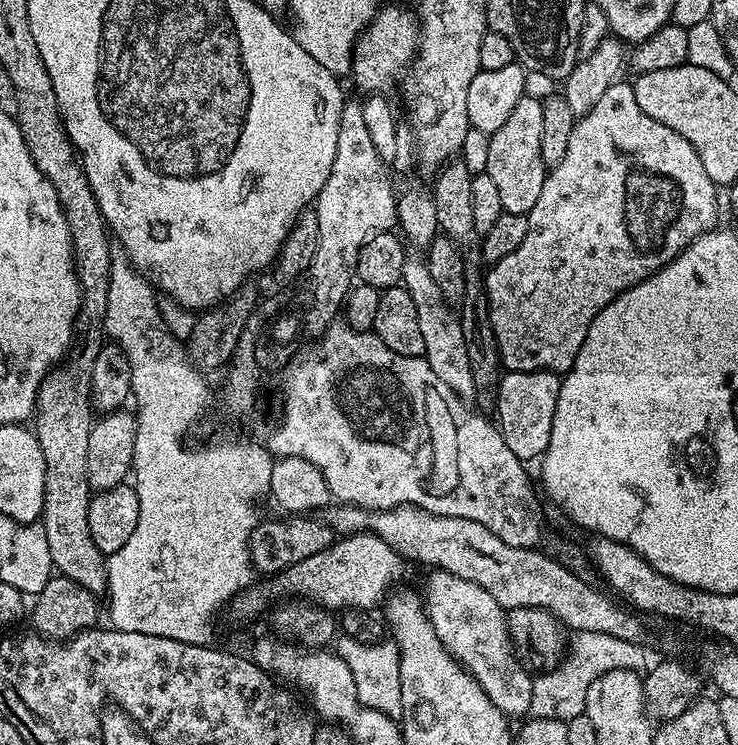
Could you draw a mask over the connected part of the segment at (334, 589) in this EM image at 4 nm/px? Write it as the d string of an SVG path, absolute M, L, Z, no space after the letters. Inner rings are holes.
M353 532L350 536L333 539L332 544L326 546L326 550L318 550L318 554L313 554L311 558L294 562L294 566L275 577L276 588L285 592L285 597L303 598L329 610L372 610L389 595L393 587L392 580L403 574L404 567L404 557L395 552L389 544L382 542L382 538L372 532Z

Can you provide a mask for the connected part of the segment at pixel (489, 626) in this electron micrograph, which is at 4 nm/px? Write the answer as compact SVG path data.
M432 570L427 574L429 575L428 585L422 588L424 610L442 646L446 646L449 654L476 679L478 686L486 690L486 698L490 698L490 702L494 702L494 706L498 706L498 710L502 710L505 716L515 718L523 712L527 713L532 706L534 676L526 667L525 661L516 655L516 650L512 646L512 639L508 633L506 609L475 582L466 582L454 574L439 570Z

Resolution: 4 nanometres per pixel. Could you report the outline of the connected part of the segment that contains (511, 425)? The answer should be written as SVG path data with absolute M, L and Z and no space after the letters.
M505 371L496 387L494 420L506 446L519 460L539 461L550 446L550 430L554 430L554 410L558 410L561 377L554 372Z

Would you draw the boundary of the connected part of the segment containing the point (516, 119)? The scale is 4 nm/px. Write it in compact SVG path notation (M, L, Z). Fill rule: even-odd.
M526 96L514 106L510 118L502 126L498 126L496 132L490 135L490 155L486 161L486 172L490 174L491 180L498 185L498 195L502 198L502 206L505 212L510 214L528 215L528 211L538 202L538 194L542 194L542 182L546 175L546 165L541 153L543 106L541 101L533 96Z

